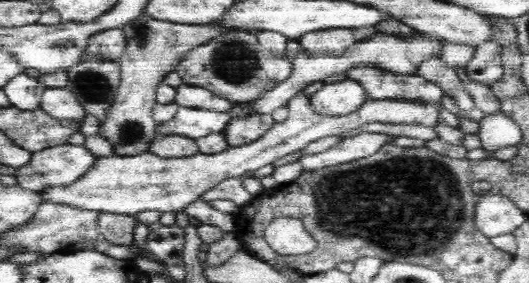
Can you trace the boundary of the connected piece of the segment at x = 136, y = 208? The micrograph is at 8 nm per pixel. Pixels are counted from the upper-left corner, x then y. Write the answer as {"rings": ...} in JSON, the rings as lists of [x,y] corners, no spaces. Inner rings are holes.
{"rings":[[[298,91],[288,101],[287,107],[289,108],[287,118],[282,122],[275,122],[266,134],[254,142],[228,147],[216,154],[199,152],[189,156],[164,157],[148,151],[136,156],[121,157],[113,154],[100,157],[86,174],[76,179],[76,182],[45,187],[40,192],[40,196],[44,197],[46,202],[70,205],[98,213],[135,215],[143,210],[177,213],[224,179],[241,178],[248,171],[258,170],[286,154],[303,149],[310,142],[320,138],[342,135],[346,131],[370,122],[423,124],[434,128],[439,123],[438,112],[443,110],[441,102],[421,104],[415,100],[367,100],[346,116],[320,116],[311,109],[310,101],[304,91]]]}

